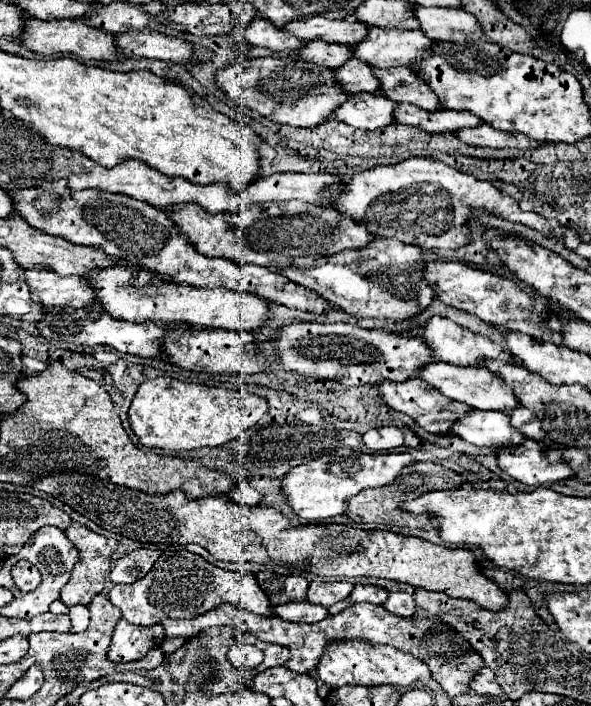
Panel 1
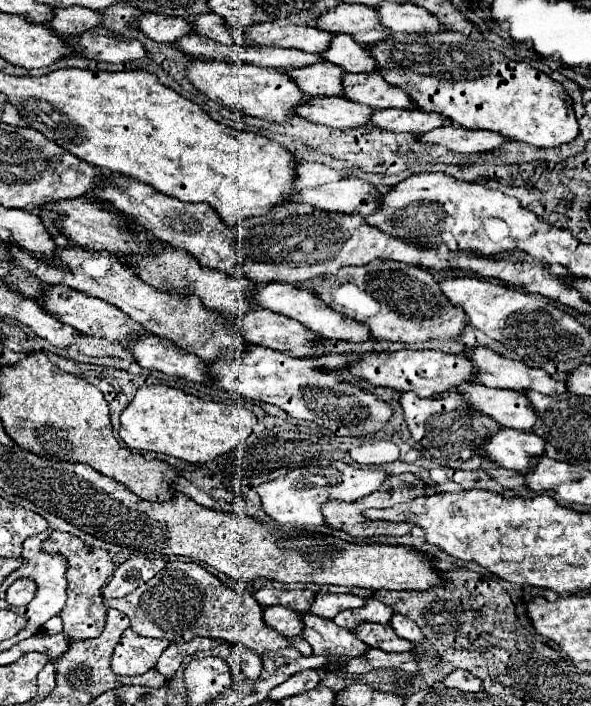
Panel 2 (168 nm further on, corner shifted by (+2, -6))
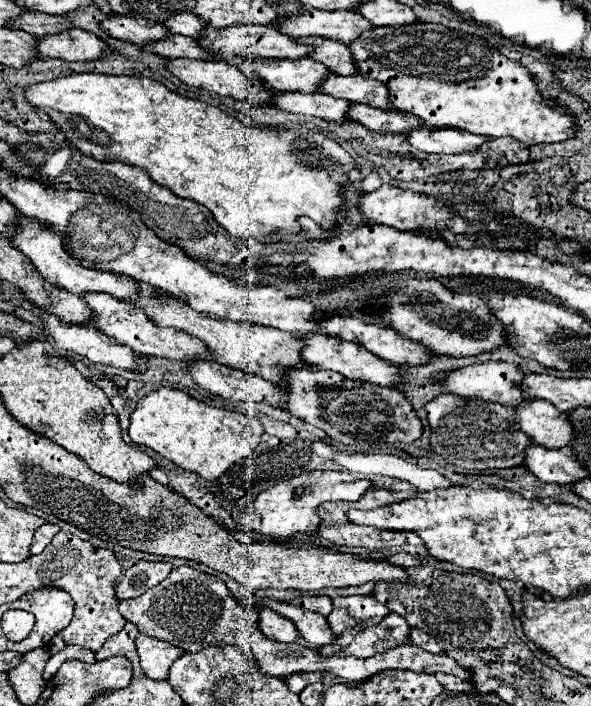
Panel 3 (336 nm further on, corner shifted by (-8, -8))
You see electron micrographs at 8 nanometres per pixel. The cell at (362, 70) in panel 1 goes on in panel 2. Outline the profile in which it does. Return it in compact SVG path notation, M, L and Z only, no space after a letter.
M316 62L308 68L286 68L286 74L296 80L306 96L340 96L342 68L328 62Z

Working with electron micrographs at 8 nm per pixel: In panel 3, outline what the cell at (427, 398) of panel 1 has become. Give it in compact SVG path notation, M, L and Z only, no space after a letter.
M440 394L430 400L424 410L432 430L432 450L448 464L478 472L522 464L524 448L530 444L530 438L520 430L516 422L512 422L514 410L510 406L484 400L464 400L454 394Z

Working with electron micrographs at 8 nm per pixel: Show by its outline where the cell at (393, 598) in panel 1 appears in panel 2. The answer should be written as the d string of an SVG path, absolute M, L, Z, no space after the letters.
M394 614L390 626L392 626L394 632L396 632L400 638L404 638L404 640L410 640L410 642L414 642L414 644L422 644L422 642L424 642L424 634L422 634L420 628L416 626L416 622L412 622L412 620L406 618L406 616Z

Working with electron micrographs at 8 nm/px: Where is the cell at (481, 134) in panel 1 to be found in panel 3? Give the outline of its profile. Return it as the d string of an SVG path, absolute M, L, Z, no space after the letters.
M428 126L414 128L408 134L408 140L414 148L422 152L436 152L436 154L462 154L470 150L478 150L488 138L474 136L470 132L454 130L454 128L442 128L442 130L430 130Z

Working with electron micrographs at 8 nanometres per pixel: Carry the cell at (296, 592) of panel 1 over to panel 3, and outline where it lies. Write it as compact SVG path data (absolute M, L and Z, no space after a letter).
M302 596L302 598L294 598L290 604L310 612L318 612L322 616L328 616L332 612L332 602L328 596Z

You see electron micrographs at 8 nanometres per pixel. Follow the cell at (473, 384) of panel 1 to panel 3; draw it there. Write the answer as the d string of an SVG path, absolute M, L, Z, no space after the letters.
M522 400L514 406L514 422L540 446L566 446L572 440L572 428L564 412L558 412L546 400Z

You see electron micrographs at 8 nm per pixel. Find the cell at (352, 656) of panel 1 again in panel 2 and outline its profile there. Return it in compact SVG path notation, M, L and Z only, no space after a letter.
M300 614L302 618L302 638L312 646L316 656L326 656L328 662L348 660L348 656L360 656L368 646L354 638L352 632L336 626L332 620L324 620L314 614Z

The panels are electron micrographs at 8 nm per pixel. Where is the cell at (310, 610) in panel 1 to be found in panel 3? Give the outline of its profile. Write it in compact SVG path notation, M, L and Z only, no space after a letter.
M262 608L258 614L258 628L266 634L266 638L276 642L294 642L298 638L298 630L294 622L282 618L278 612L270 608Z

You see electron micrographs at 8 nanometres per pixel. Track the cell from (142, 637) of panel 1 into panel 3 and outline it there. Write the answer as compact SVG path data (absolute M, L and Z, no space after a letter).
M138 634L136 638L136 650L140 656L142 672L148 674L154 680L166 680L170 664L184 654L184 650L178 650L176 646L150 638L146 634Z

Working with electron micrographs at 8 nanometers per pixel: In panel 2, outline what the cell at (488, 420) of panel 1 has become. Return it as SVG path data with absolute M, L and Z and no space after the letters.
M502 428L488 444L490 460L504 468L526 472L536 466L536 460L544 454L544 440L534 432L516 432Z

